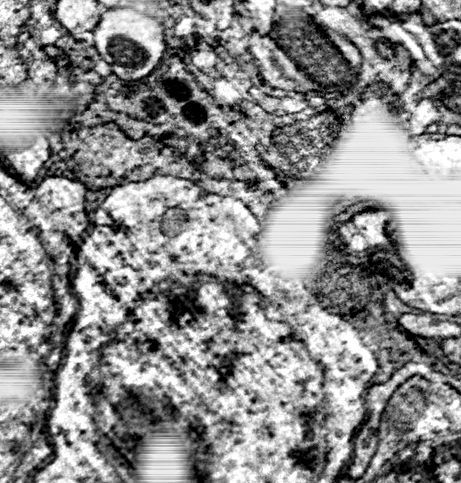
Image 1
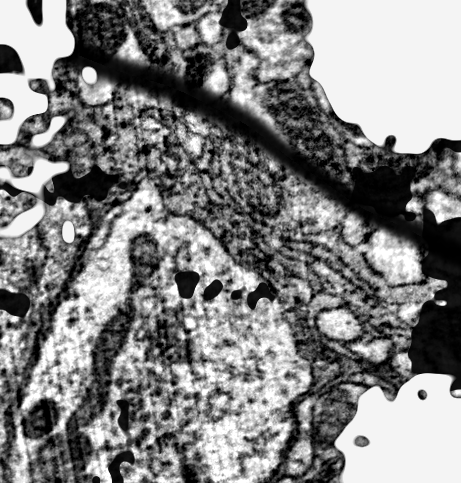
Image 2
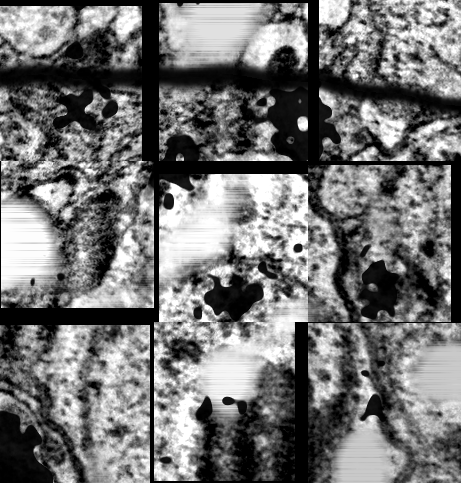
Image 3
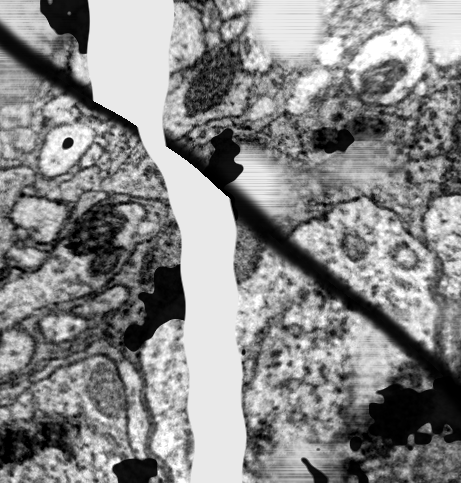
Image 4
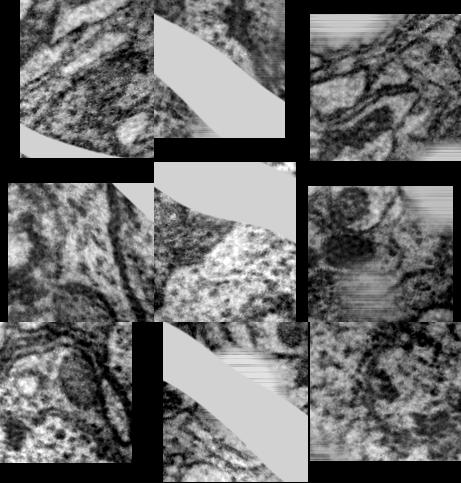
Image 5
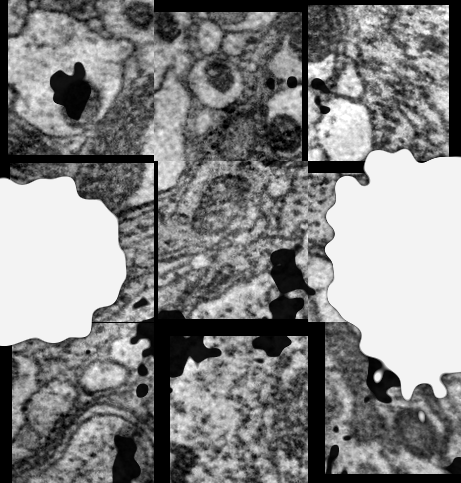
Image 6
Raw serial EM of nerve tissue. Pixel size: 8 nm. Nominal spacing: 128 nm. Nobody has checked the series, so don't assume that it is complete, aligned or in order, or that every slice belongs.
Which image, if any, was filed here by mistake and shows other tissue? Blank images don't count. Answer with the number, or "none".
none

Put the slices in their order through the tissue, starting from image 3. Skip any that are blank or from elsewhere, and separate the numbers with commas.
3, 1, 4, 5, 2, 6

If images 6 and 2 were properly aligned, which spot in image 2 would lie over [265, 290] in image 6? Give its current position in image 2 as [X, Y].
[187, 258]

